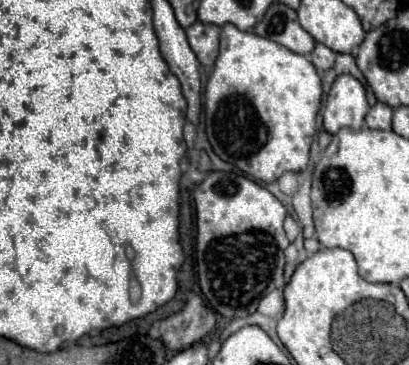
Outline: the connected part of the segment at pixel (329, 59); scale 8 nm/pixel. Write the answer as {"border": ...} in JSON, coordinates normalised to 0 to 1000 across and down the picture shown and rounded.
{"border":[[[773,118],[768,140],[753,145],[753,162],[763,167],[763,178],[773,189],[807,189],[817,178],[817,162],[822,162],[822,145],[812,134],[802,134],[797,123],[787,118]]]}

